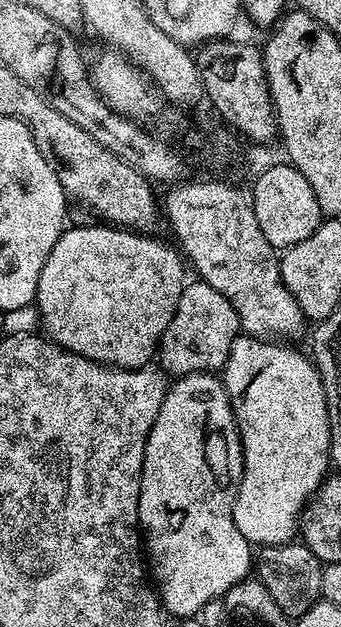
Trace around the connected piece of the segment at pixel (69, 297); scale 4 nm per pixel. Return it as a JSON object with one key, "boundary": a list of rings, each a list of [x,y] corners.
{"boundary":[[[69,226],[65,228],[58,241],[55,242],[54,249],[47,256],[47,260],[43,264],[42,273],[39,274],[35,299],[39,320],[43,328],[46,328],[44,331],[47,333],[48,339],[69,352],[79,354],[83,358],[91,358],[100,364],[108,364],[111,368],[144,368],[152,361],[149,360],[152,356],[154,359],[161,343],[161,335],[167,330],[167,326],[179,306],[179,298],[183,294],[187,283],[187,277],[185,277],[187,264],[183,259],[182,253],[172,243],[170,243],[171,245],[164,244],[163,241],[156,240],[158,238],[156,235],[138,234],[120,226],[101,227],[105,228],[72,228],[72,226]]]}

